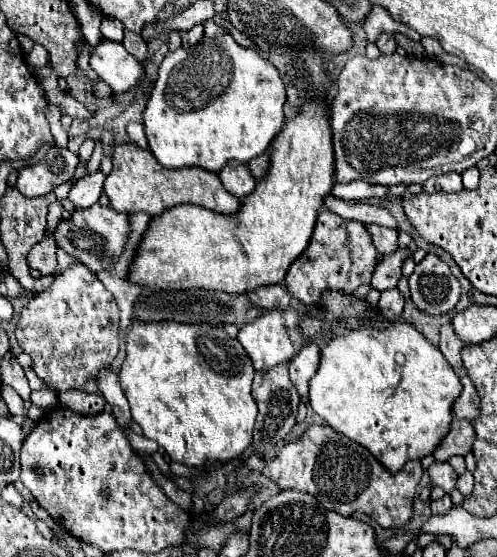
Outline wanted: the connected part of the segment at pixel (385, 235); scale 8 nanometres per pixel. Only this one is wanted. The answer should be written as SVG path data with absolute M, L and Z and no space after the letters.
M368 225L366 229L372 237L372 243L374 243L378 255L388 255L398 249L396 247L396 241L398 241L396 229L388 229L388 227L380 227L380 225Z

